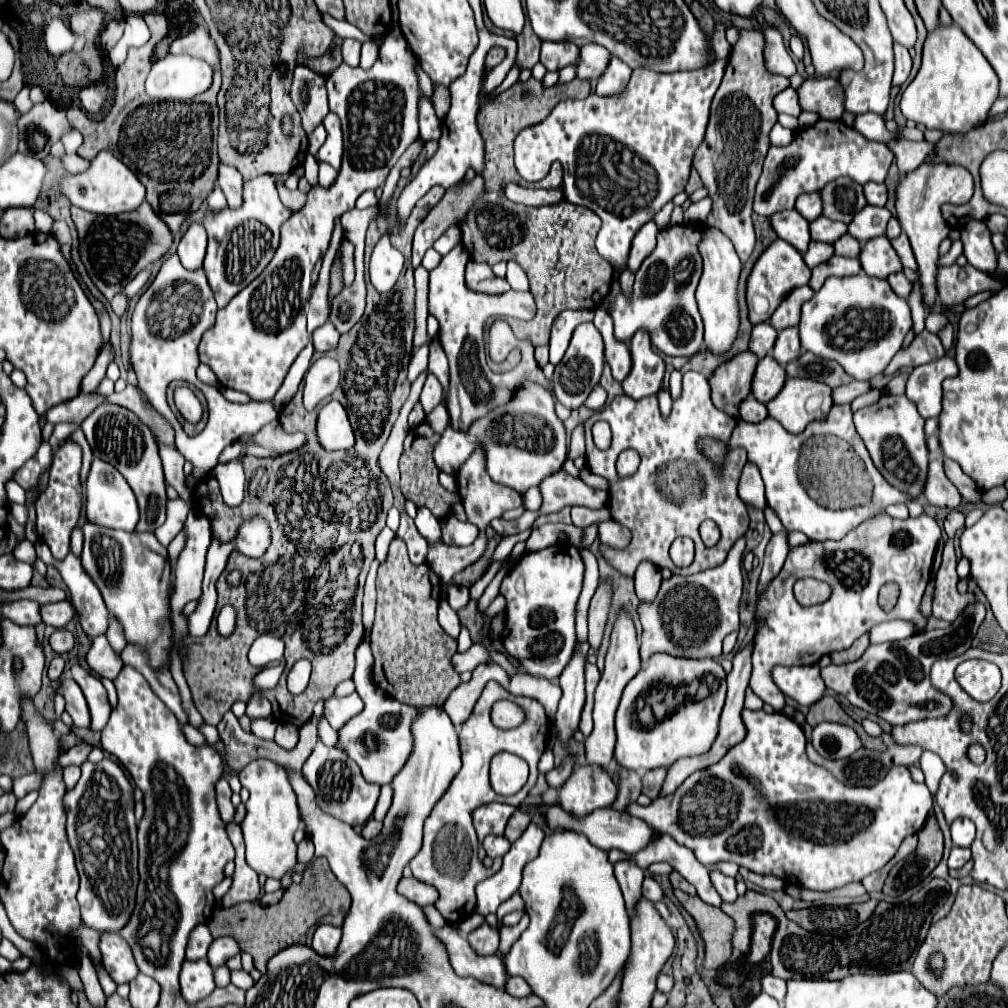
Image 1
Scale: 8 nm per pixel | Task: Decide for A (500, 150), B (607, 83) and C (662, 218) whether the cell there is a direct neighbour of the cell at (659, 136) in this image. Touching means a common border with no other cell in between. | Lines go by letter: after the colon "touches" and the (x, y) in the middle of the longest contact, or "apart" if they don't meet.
A: touches (534, 124)
B: touches (619, 93)
C: touches (660, 208)

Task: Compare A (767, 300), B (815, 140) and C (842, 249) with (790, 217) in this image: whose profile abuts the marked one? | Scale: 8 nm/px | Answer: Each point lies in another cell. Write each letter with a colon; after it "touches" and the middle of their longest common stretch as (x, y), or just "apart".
A: touches (791, 245)
B: touches (782, 211)
C: apart

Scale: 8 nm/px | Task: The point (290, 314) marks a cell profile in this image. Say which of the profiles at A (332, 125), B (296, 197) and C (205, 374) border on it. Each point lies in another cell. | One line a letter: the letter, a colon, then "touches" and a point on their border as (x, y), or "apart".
A: touches (342, 136)
B: touches (303, 205)
C: touches (212, 371)

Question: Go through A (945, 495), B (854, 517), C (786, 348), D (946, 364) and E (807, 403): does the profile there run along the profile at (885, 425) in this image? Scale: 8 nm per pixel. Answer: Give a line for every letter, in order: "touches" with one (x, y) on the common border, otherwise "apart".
A: touches (926, 478)
B: touches (874, 462)
C: apart
D: touches (915, 406)
E: apart

